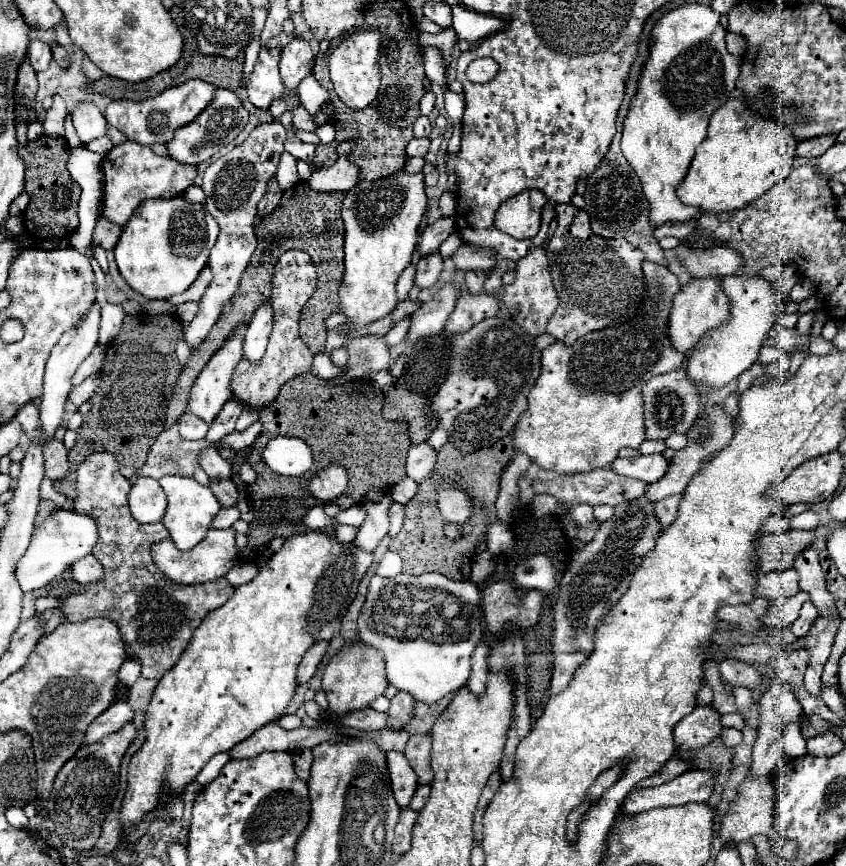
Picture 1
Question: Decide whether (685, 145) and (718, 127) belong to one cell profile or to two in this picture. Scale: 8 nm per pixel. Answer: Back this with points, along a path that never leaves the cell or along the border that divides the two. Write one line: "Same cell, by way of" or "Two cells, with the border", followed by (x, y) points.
Two cells, with the border (681, 200), (677, 197), (676, 188), (685, 178), (691, 166), (691, 161), (695, 156), (696, 148), (706, 137), (709, 119), (730, 98)

